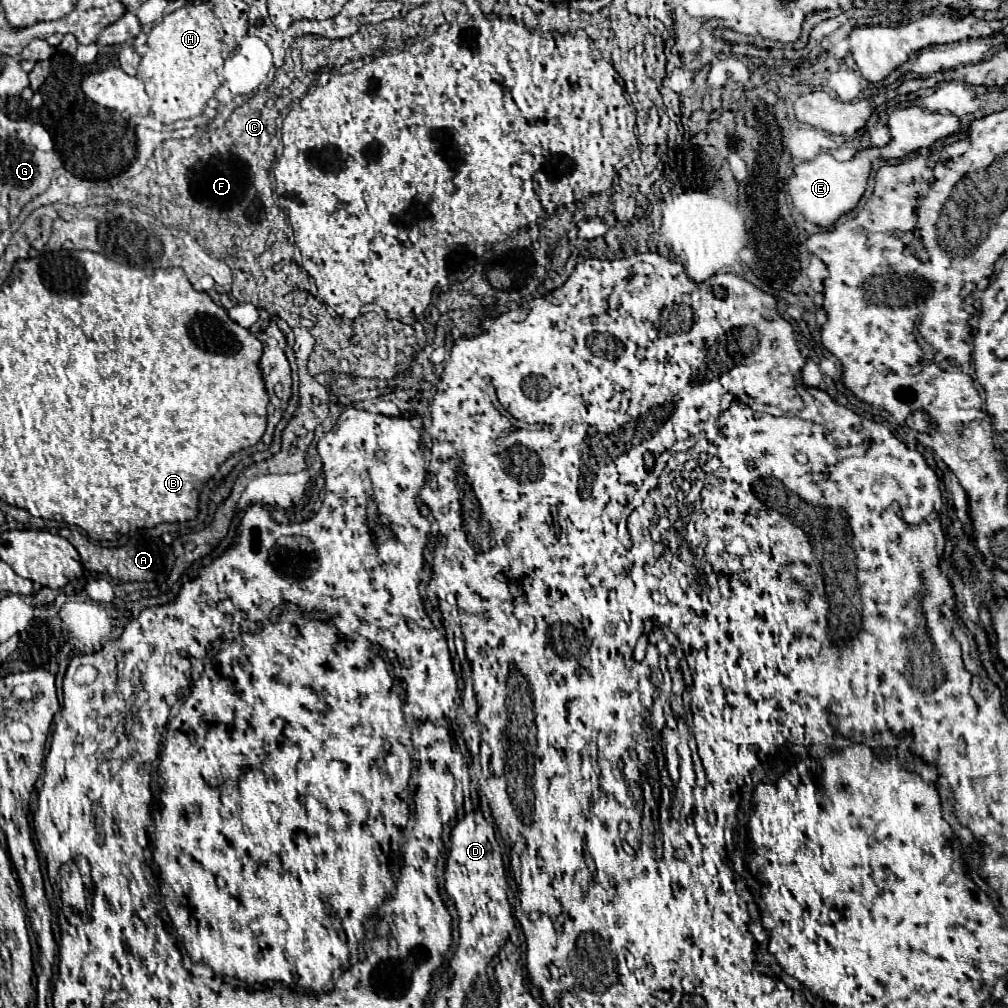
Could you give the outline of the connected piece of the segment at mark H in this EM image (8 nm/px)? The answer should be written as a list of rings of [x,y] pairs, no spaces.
[[[210,1],[200,5],[184,5],[166,15],[148,35],[148,51],[142,55],[140,71],[146,93],[152,101],[152,113],[162,123],[190,119],[204,111],[206,101],[224,83],[222,39],[214,29]]]

